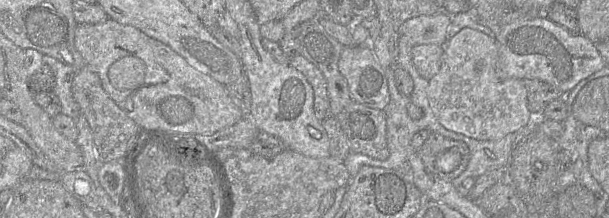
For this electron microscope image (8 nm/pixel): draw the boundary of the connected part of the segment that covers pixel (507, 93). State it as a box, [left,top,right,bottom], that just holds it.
[427,28,535,140]

